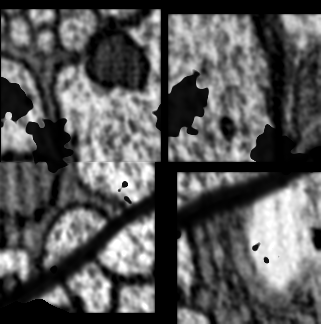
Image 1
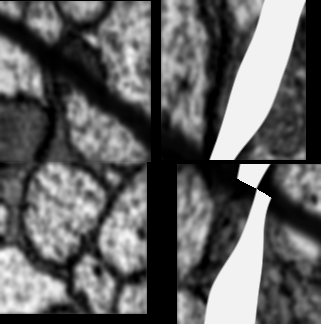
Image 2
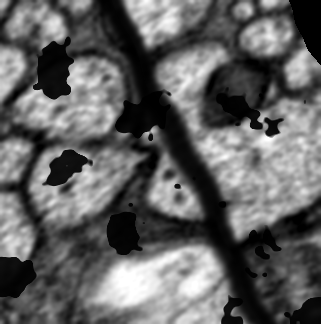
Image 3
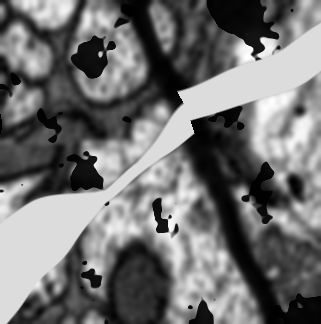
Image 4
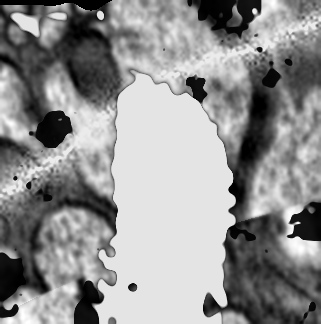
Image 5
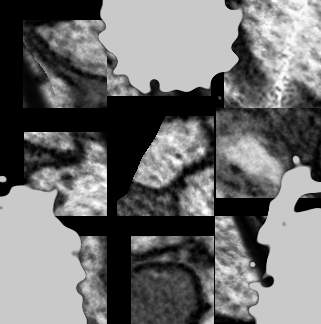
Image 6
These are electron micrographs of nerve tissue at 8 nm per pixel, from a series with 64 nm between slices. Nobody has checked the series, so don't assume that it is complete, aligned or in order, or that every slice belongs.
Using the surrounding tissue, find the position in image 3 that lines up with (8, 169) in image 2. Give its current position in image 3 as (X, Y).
(102, 30)

